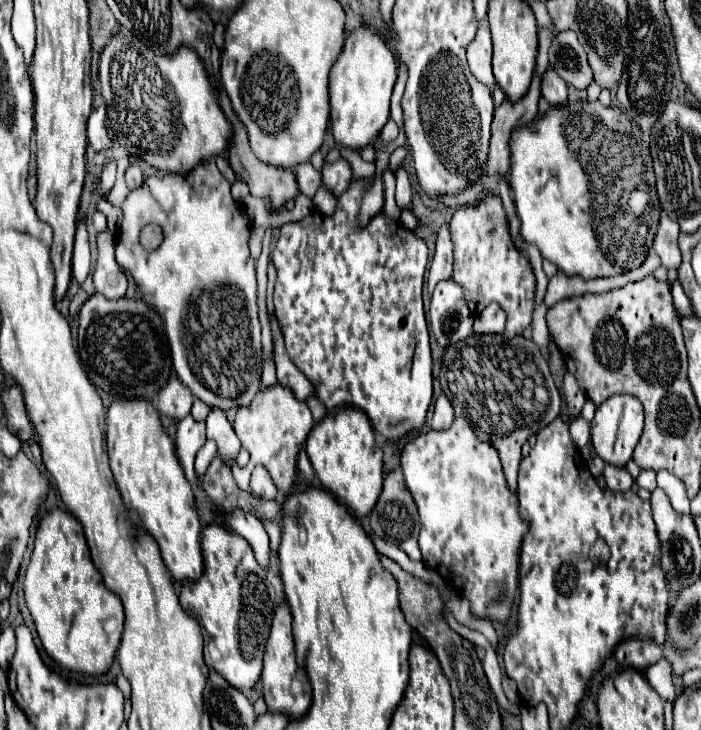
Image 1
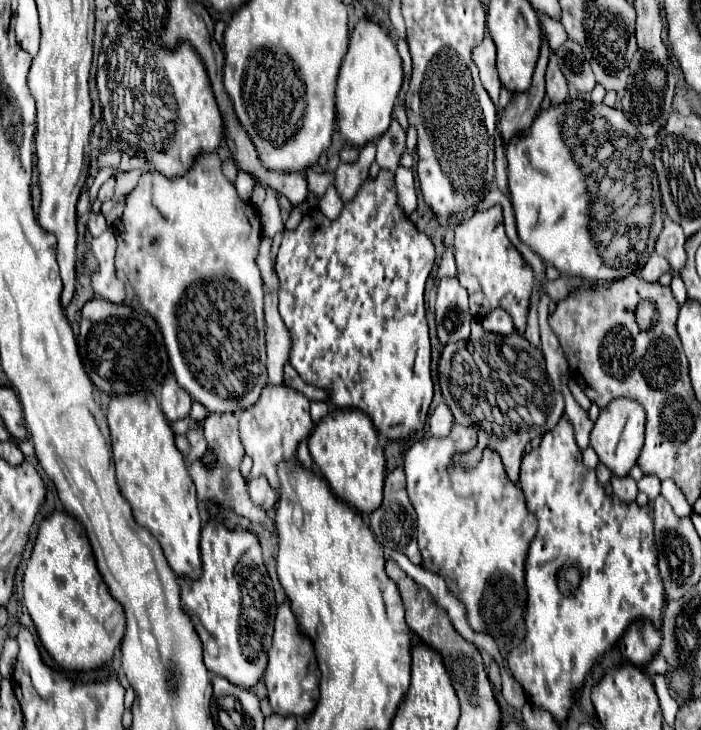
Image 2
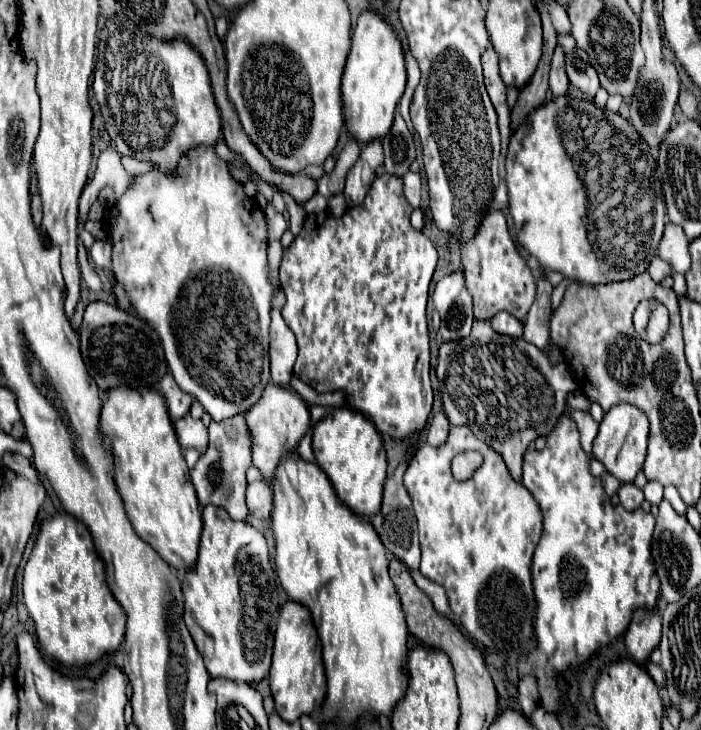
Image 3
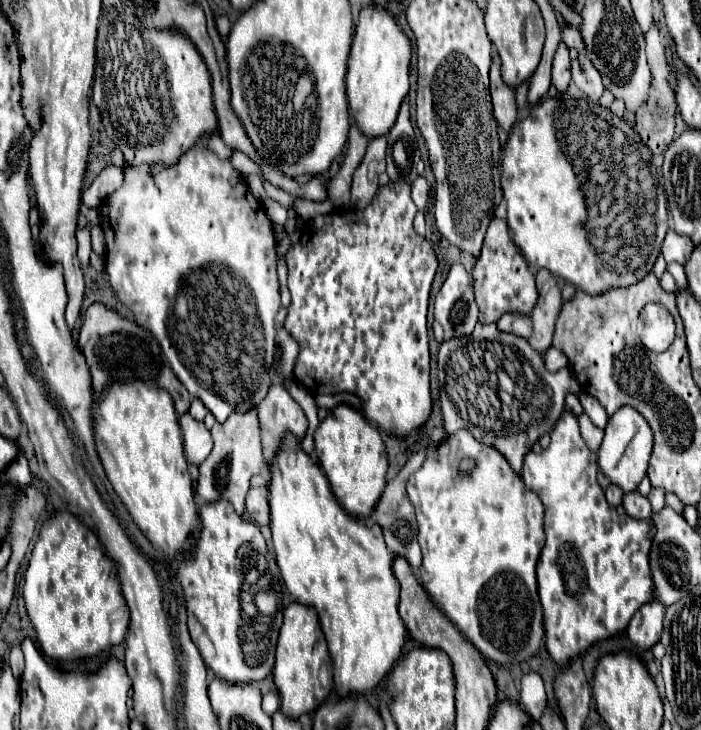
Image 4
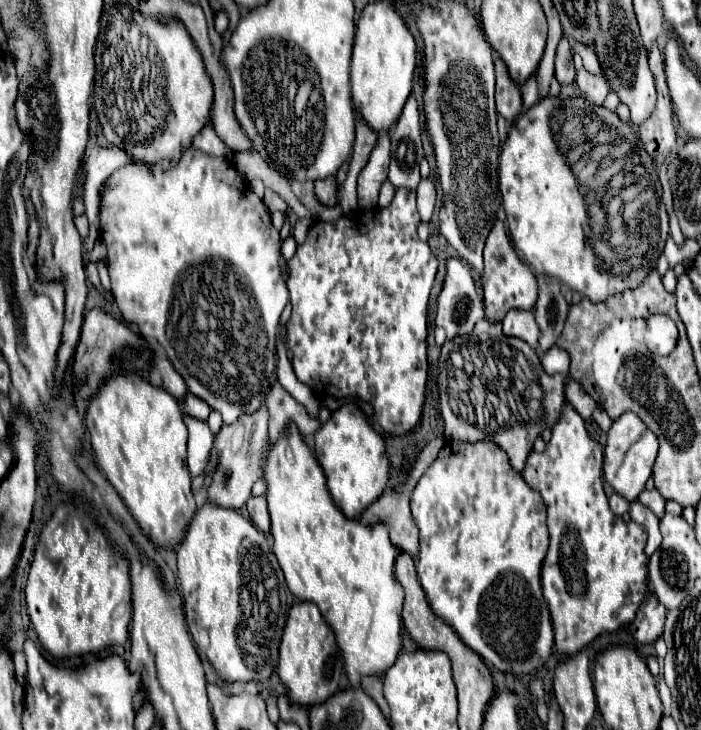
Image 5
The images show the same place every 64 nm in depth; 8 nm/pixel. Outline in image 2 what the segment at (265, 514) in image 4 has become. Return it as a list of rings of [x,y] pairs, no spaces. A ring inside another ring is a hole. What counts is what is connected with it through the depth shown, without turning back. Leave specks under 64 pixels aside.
[[[252,478],[248,482],[248,490],[250,490],[250,498],[256,506],[260,506],[264,512],[270,512],[276,506],[276,492],[274,488],[268,484],[266,478]]]

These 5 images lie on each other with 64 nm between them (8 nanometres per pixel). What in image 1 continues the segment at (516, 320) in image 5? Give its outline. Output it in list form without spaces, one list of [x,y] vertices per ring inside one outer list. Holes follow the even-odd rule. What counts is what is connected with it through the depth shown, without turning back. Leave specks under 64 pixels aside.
[[[490,304],[474,320],[474,332],[478,334],[502,334],[504,328],[506,328],[506,316],[498,304]]]

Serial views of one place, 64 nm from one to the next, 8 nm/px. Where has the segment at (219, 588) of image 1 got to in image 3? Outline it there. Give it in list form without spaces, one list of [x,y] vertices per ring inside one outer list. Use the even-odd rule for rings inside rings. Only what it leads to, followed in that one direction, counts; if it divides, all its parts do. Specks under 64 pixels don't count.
[[[204,506],[202,516],[204,516],[204,528],[198,548],[198,562],[194,568],[186,572],[182,580],[184,621],[204,658],[210,676],[230,678],[246,684],[258,684],[270,672],[276,620],[280,616],[276,572],[272,568],[266,540],[252,524],[232,520],[228,512],[224,512],[224,508]]]

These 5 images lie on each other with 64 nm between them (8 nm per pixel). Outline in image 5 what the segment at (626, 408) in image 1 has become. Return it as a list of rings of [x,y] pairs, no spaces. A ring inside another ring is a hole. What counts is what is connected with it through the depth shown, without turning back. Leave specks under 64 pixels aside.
[[[632,412],[620,416],[620,420],[612,422],[608,430],[608,442],[604,448],[604,480],[614,488],[616,494],[624,496],[628,502],[636,500],[638,494],[646,488],[646,482],[652,476],[652,464],[656,462],[658,440],[646,428],[646,424]]]

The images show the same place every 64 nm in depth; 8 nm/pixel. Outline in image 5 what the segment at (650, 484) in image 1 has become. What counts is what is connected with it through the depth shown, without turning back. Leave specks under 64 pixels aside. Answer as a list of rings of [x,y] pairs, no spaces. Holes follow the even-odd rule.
[[[644,490],[640,496],[638,496],[638,500],[646,506],[646,508],[650,508],[658,518],[660,516],[664,516],[664,498],[660,496],[660,492],[656,492],[656,490]]]

